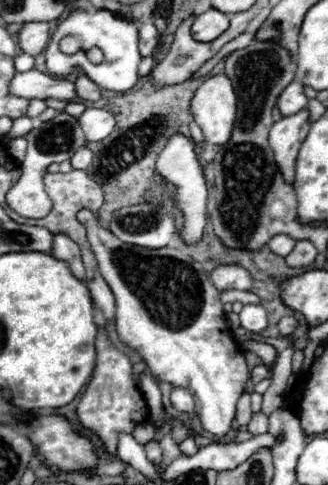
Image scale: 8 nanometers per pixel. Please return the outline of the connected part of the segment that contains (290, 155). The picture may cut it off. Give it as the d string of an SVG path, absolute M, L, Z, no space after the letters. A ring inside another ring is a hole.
M302 109L290 117L282 117L278 123L270 129L270 147L274 151L276 165L288 185L294 183L294 167L296 167L296 155L300 151L300 145L304 143L308 131L310 131L310 111Z

